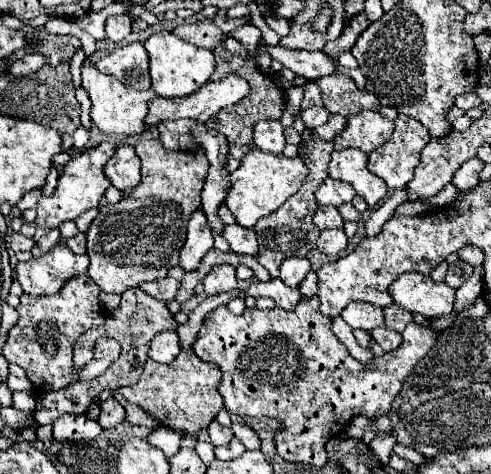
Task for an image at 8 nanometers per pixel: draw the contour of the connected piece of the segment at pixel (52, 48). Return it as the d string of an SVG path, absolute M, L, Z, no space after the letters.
M37 31L35 39L39 39L39 49L45 49L47 55L47 65L57 67L63 61L71 61L75 51L81 49L81 43L77 37L69 35L51 35L47 31Z

